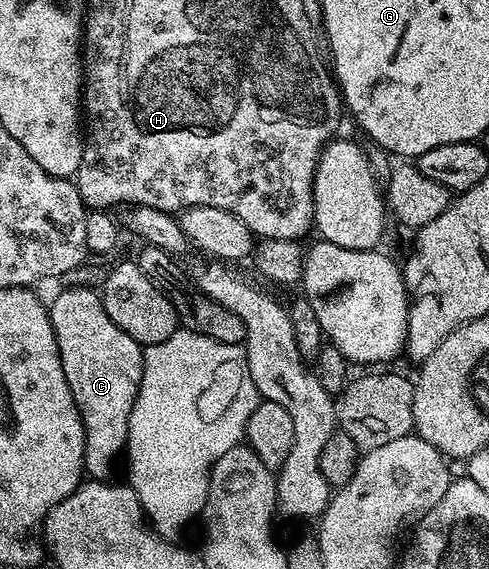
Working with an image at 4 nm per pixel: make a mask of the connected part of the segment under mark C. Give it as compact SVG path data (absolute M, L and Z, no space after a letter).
M66 288L54 301L49 301L48 311L52 330L56 334L56 342L60 350L60 362L64 366L64 378L68 378L68 386L72 390L72 398L78 407L78 413L84 426L86 445L84 446L84 472L90 480L109 481L114 472L114 463L126 451L128 438L128 418L132 414L132 406L136 402L138 387L142 381L143 345L136 343L131 336L124 334L112 318L108 318L108 310L104 310L102 297L90 288Z

